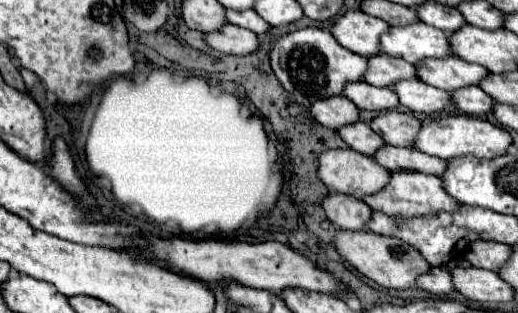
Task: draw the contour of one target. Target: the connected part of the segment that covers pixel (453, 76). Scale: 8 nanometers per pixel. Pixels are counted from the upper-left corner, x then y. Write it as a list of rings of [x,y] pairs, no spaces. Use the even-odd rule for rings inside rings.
[[[445,56],[445,60],[425,60],[425,64],[417,64],[415,68],[421,82],[447,92],[463,86],[477,86],[479,80],[487,76],[483,66],[465,62],[457,56]]]

